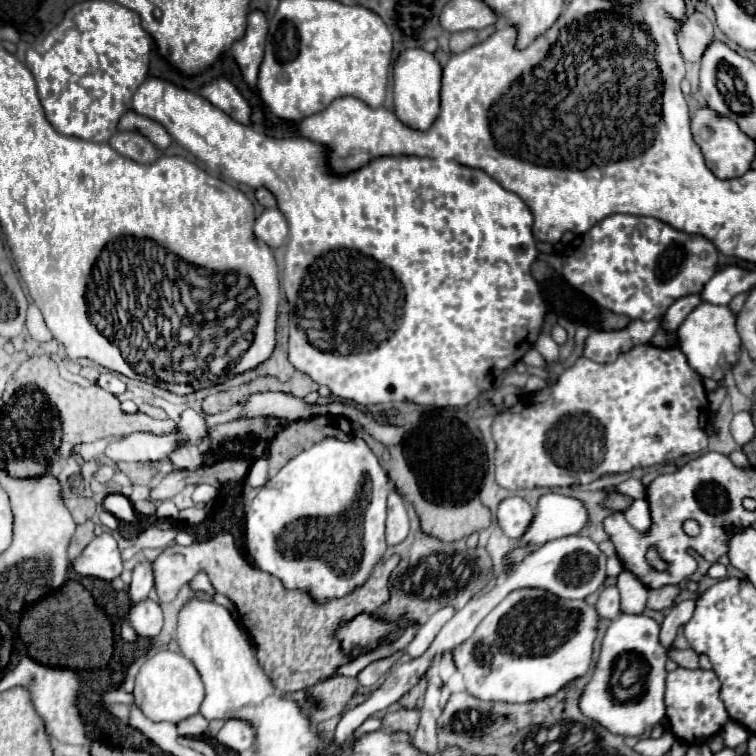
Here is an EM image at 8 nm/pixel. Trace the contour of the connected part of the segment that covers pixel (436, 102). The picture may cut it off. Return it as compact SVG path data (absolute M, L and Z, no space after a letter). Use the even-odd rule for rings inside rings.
M408 48L394 62L394 112L410 128L426 130L440 112L440 76L442 66L434 54L422 48Z

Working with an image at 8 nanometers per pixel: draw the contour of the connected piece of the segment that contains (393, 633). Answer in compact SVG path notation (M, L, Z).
M360 612L358 616L340 622L334 636L340 642L340 650L346 656L352 654L352 648L358 648L360 652L368 654L396 642L404 628L406 628L404 616L392 622L370 612Z

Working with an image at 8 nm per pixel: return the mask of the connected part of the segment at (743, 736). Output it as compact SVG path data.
M728 720L728 724L724 726L724 744L728 748L736 748L738 744L746 742L748 736L750 736L750 732L742 724L738 724L734 720Z

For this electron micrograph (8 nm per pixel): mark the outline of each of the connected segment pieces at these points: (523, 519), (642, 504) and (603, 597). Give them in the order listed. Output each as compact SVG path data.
M520 496L504 498L498 504L498 512L496 512L498 526L510 540L518 540L524 534L532 516L534 516L534 508Z
M634 500L632 506L628 510L624 510L624 516L626 520L630 522L630 526L634 526L636 530L648 530L650 528L650 510L648 510L648 504L646 500Z
M606 586L596 602L596 610L600 618L614 620L620 614L620 592L618 586Z

